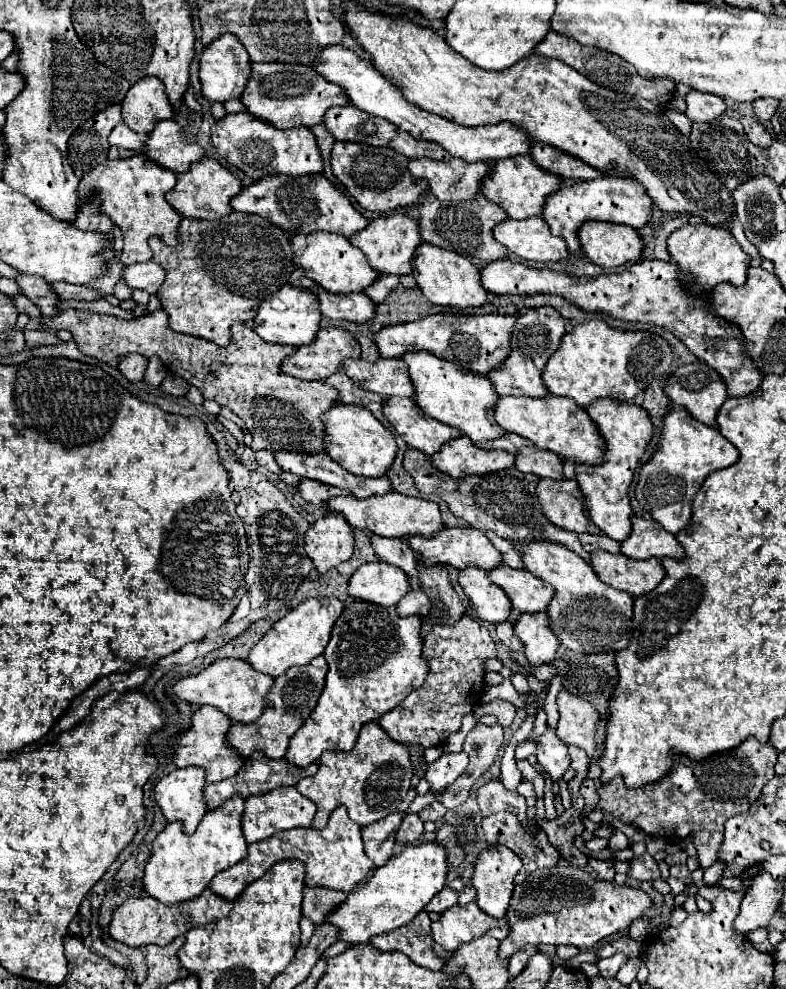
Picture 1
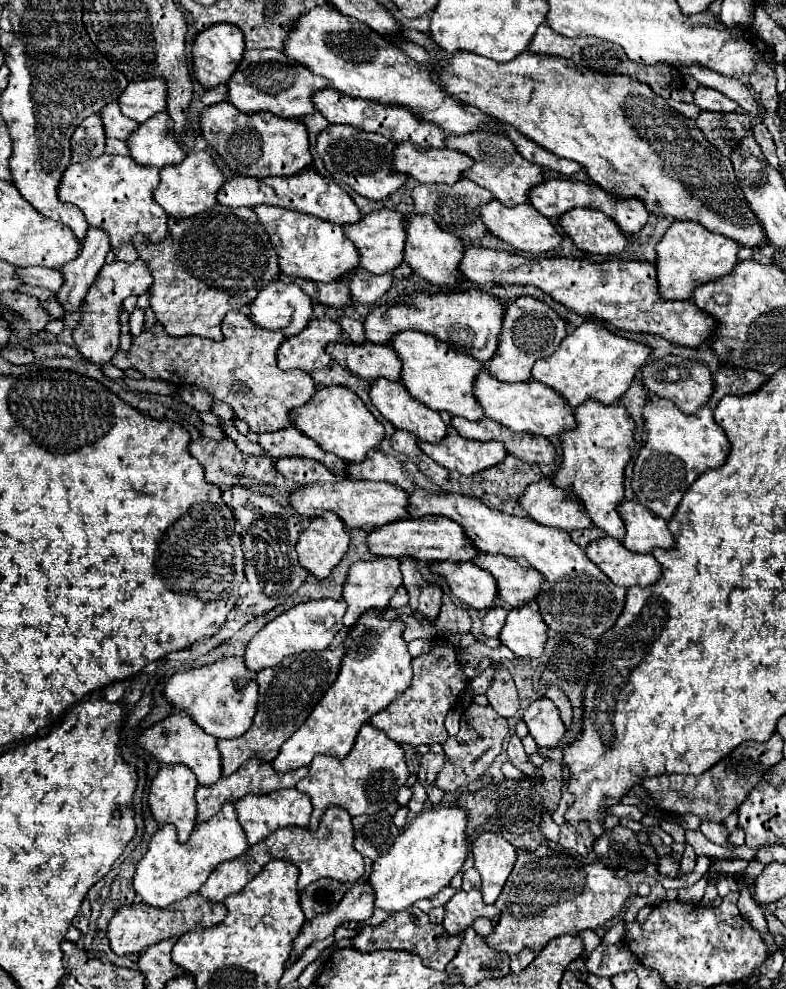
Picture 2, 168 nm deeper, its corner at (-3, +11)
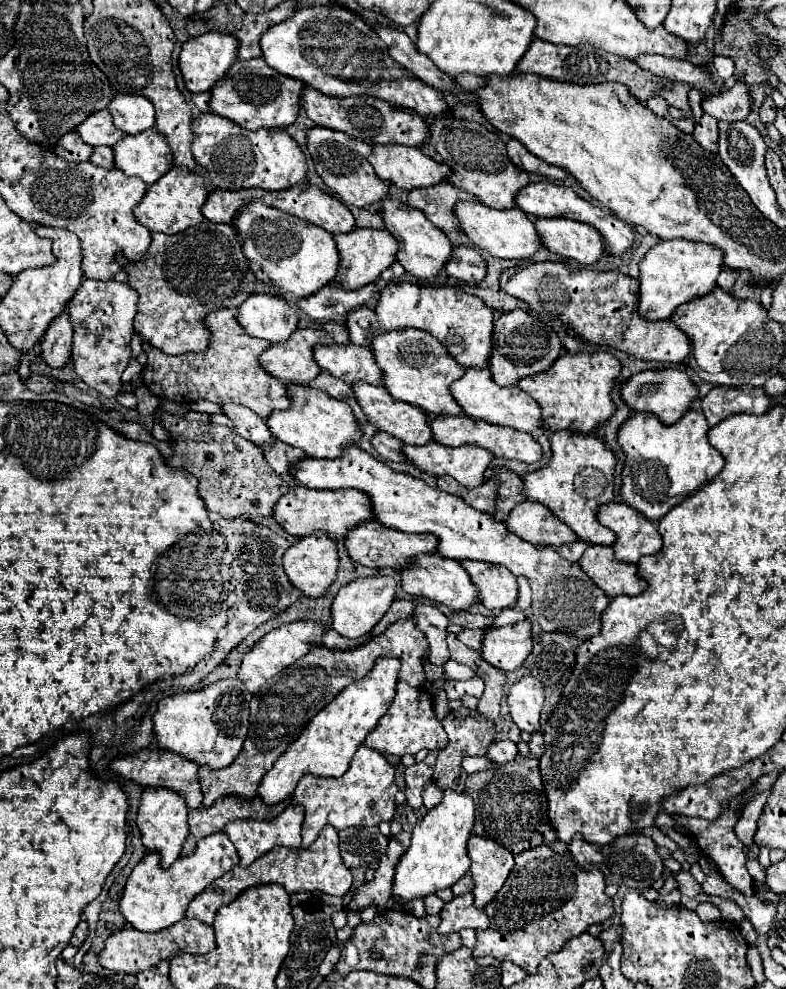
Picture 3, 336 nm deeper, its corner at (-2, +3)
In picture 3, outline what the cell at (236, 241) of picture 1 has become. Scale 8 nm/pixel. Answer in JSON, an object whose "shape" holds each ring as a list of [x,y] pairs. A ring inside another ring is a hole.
{"shape":[[[204,219],[202,223],[176,233],[152,233],[152,245],[140,261],[120,261],[124,271],[128,273],[128,283],[138,291],[138,313],[134,317],[134,329],[140,333],[144,341],[158,347],[168,355],[180,355],[186,351],[206,351],[210,345],[210,329],[206,325],[206,315],[230,307],[236,311],[256,289],[258,279],[246,263],[246,255],[242,251],[242,237],[230,223],[212,223]]]}

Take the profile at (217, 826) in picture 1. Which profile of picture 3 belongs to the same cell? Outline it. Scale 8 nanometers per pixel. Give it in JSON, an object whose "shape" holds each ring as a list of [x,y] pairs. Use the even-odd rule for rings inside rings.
{"shape":[[[218,831],[218,833],[212,833],[204,839],[200,839],[194,853],[180,857],[168,869],[164,869],[160,863],[162,863],[160,853],[154,853],[154,851],[146,853],[144,859],[130,873],[126,887],[124,887],[124,895],[120,899],[120,911],[122,911],[124,919],[134,929],[148,931],[148,933],[162,931],[162,929],[174,925],[176,921],[180,921],[184,917],[190,901],[198,893],[202,893],[214,879],[222,877],[232,867],[236,867],[240,863],[240,857],[238,857],[238,851],[232,845],[232,841],[226,837],[226,833]]]}

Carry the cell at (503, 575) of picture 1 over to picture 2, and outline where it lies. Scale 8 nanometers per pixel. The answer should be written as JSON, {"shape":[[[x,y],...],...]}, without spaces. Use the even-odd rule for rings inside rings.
{"shape":[[[479,553],[473,563],[495,577],[499,597],[511,607],[521,607],[523,603],[533,601],[541,591],[543,575],[531,567],[523,569],[511,557]]]}

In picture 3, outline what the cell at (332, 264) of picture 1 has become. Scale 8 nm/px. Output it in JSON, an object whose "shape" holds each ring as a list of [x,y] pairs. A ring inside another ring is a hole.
{"shape":[[[254,201],[240,211],[234,219],[234,227],[244,241],[244,253],[250,261],[250,269],[254,269],[260,281],[274,285],[288,303],[296,303],[298,299],[316,293],[326,283],[334,281],[340,269],[340,251],[336,249],[332,233],[326,233],[324,229],[318,229],[294,215],[262,205],[260,201]]]}

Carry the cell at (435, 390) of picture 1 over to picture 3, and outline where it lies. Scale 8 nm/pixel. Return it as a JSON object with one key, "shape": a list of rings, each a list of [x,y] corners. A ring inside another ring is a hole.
{"shape":[[[398,329],[374,337],[372,349],[378,365],[384,371],[384,387],[394,399],[420,407],[424,413],[430,415],[462,413],[462,407],[450,393],[450,383],[460,379],[466,369],[458,361],[454,361],[454,357],[450,357],[450,353],[442,347],[442,343],[436,341],[436,337],[418,329]]]}

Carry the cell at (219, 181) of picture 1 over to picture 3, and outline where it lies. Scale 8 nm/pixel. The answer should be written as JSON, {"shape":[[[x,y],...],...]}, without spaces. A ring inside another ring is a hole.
{"shape":[[[172,167],[164,177],[160,177],[154,185],[148,187],[148,193],[136,205],[134,215],[140,219],[140,223],[148,225],[150,231],[174,235],[192,225],[198,225],[204,219],[202,205],[206,199],[208,199],[208,189],[200,173],[192,173],[190,169],[182,169],[182,167]]]}

